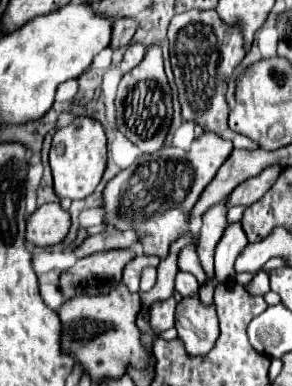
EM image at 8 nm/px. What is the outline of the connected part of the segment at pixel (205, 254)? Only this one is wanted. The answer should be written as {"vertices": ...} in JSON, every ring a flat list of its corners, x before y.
{"vertices":[[226,202,212,206,210,210,206,210,206,214,202,216,202,230,198,236,198,258,202,262,202,268,206,270,208,282,214,278,214,250,218,240,224,234,224,228,228,226,226,222,226,212,228,206]]}

